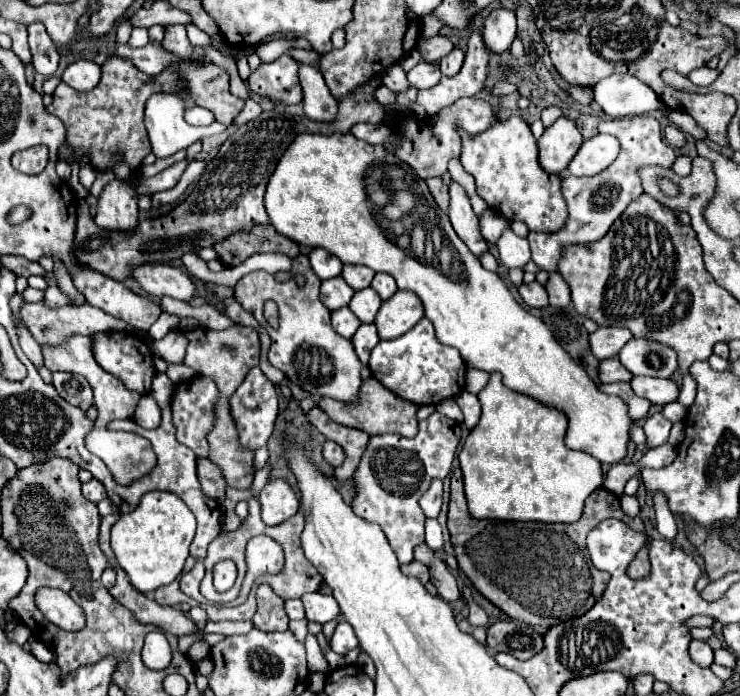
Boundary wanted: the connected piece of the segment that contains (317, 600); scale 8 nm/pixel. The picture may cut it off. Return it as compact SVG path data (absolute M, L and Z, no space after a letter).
M315 591L315 593L303 595L301 601L305 605L305 613L307 613L309 621L327 623L327 621L333 621L341 615L341 609L331 595L323 595L323 593Z

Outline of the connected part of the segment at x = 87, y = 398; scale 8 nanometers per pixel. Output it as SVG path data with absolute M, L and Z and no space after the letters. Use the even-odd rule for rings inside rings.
M53 373L53 385L59 395L71 405L81 409L89 409L93 405L93 391L85 377L79 377L75 373Z

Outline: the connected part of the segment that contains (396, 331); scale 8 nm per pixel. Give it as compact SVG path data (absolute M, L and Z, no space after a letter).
M397 291L381 303L375 325L381 339L395 339L407 333L423 317L423 303L413 291Z

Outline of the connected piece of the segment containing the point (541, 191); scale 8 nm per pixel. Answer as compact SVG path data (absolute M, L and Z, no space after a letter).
M511 115L505 121L497 121L485 133L461 137L461 163L475 177L477 193L485 199L489 209L495 209L503 217L527 223L530 231L557 233L567 221L567 205L561 197L561 175L545 173L537 161L537 141L529 125Z

